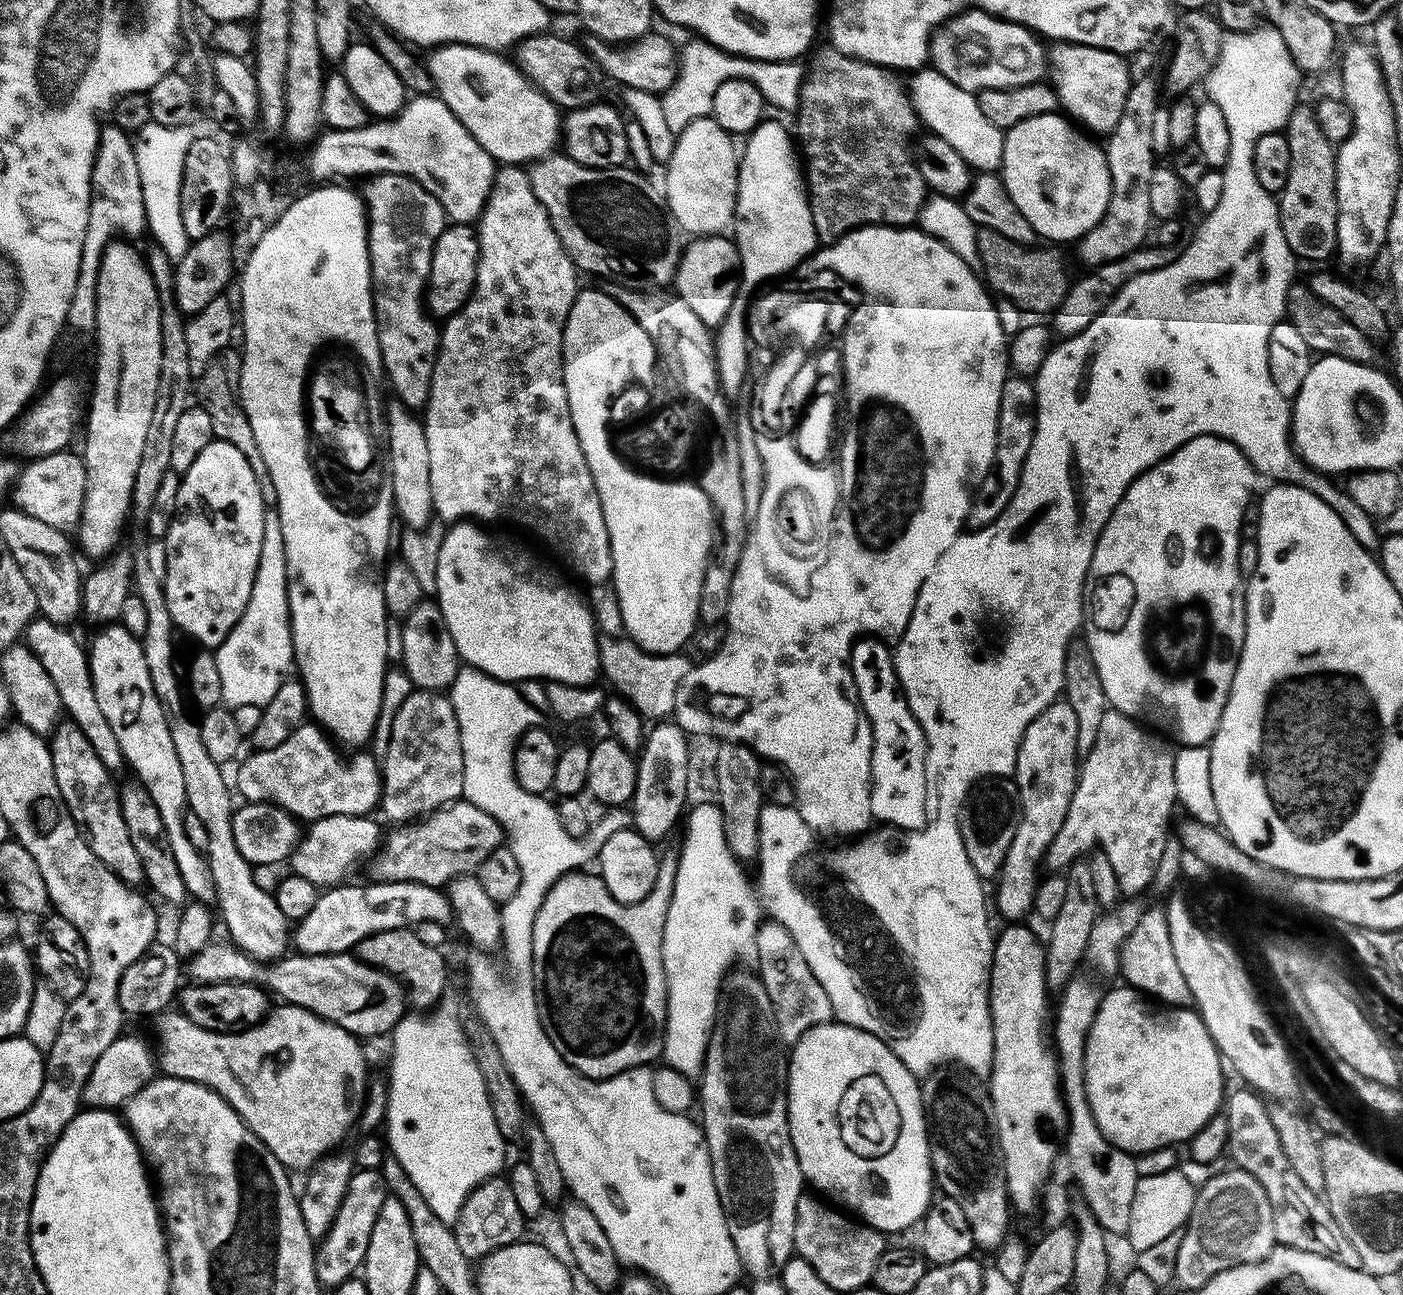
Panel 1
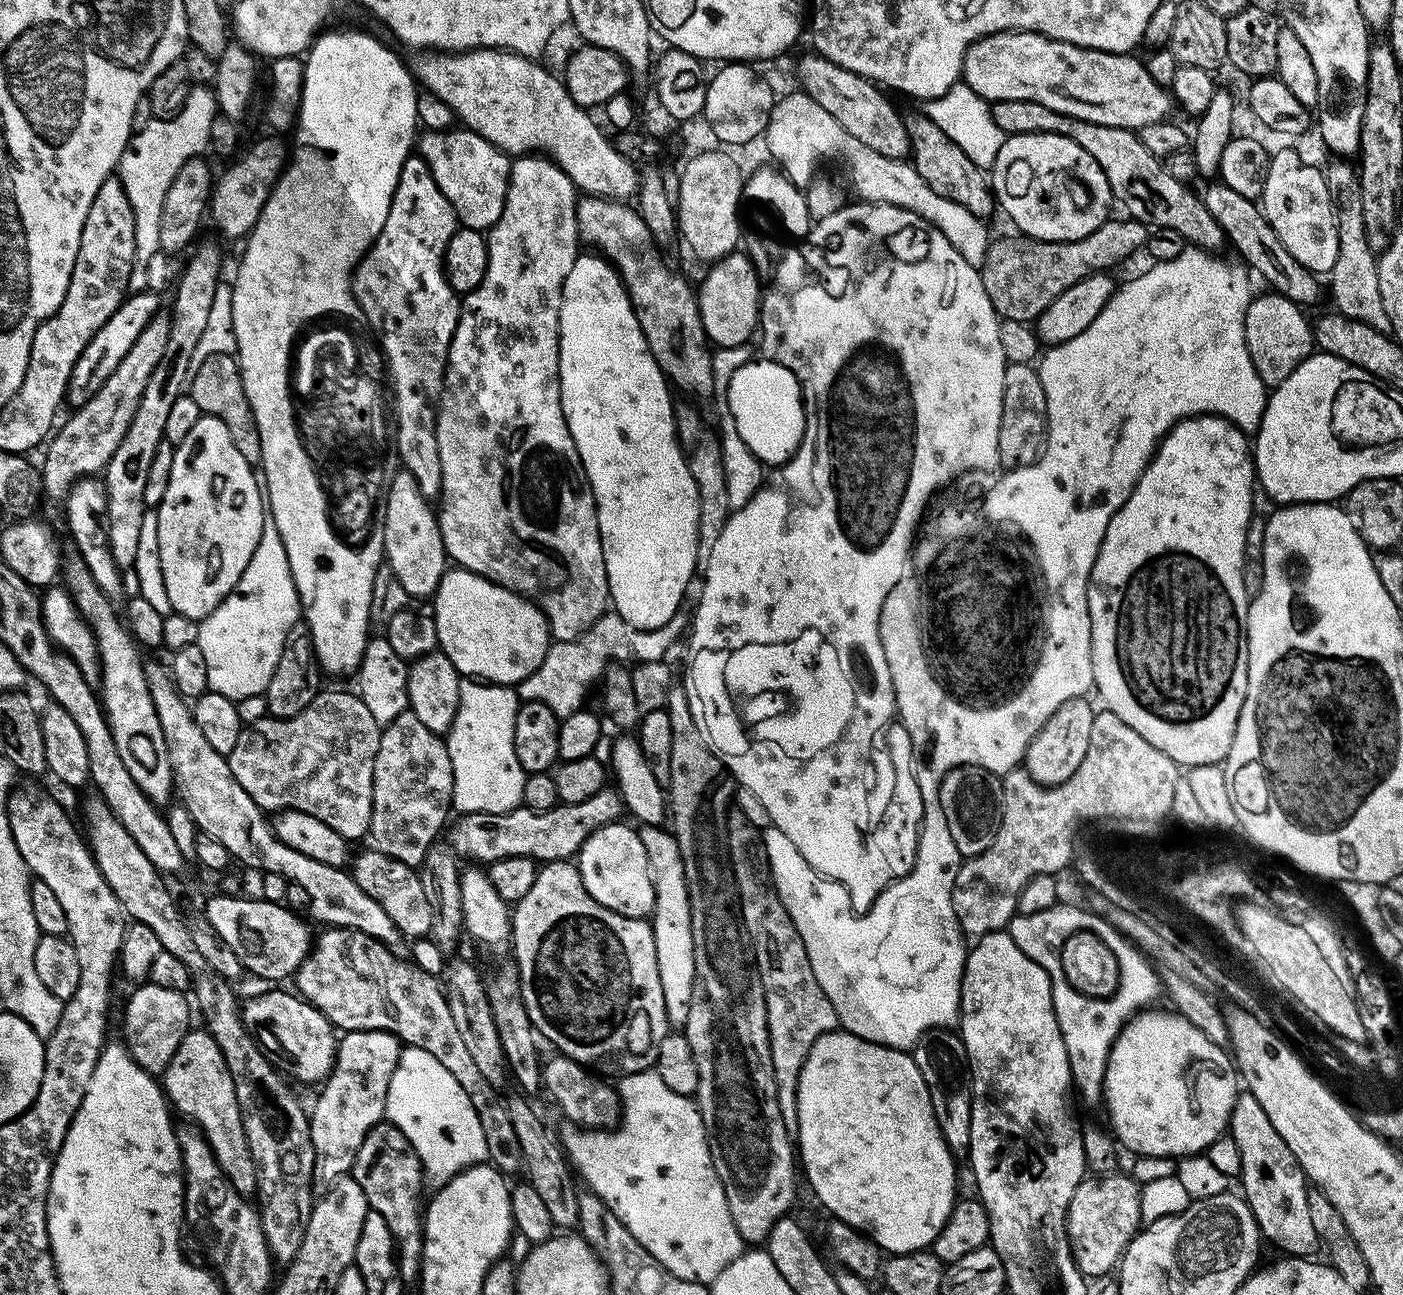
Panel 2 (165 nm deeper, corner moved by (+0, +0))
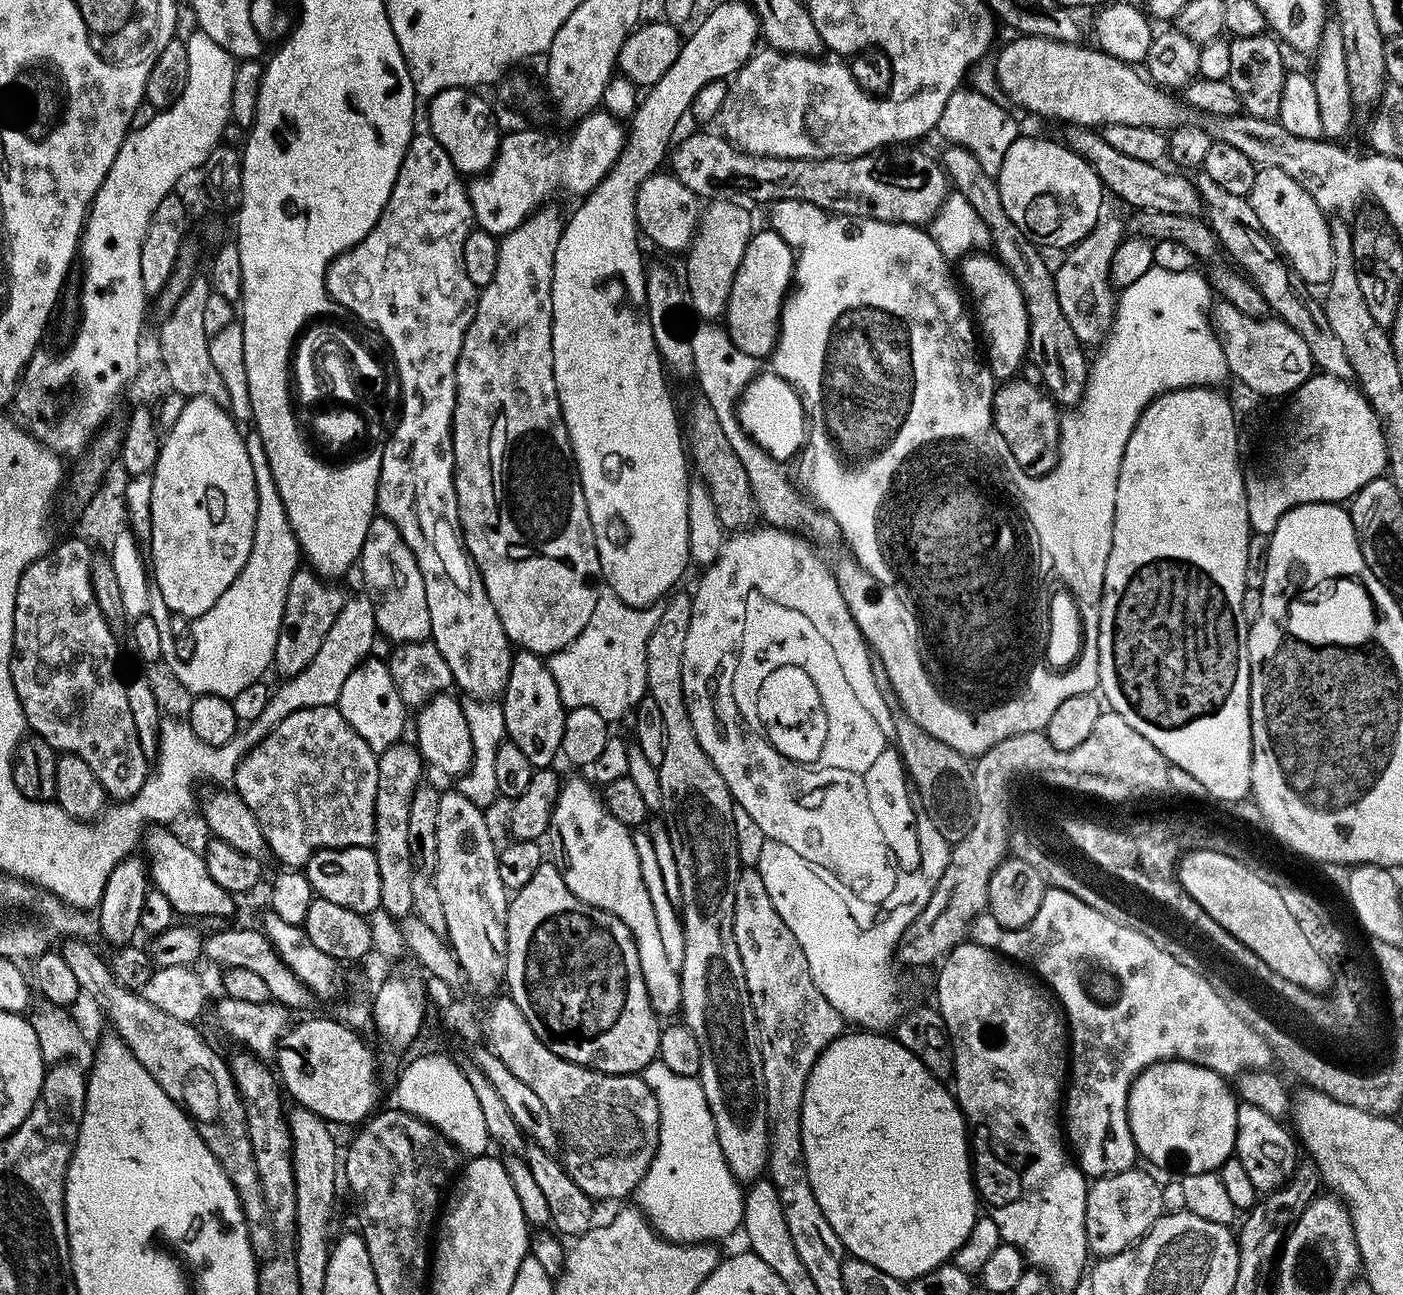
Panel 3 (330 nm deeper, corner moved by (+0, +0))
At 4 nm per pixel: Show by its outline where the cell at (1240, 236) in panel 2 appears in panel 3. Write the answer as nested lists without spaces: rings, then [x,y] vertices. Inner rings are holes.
[[[1071,124],[1065,127],[1063,143],[1076,152],[1084,160],[1086,160],[1095,170],[1100,178],[1100,182],[1105,189],[1112,193],[1114,192],[1118,197],[1122,198],[1126,203],[1132,205],[1133,209],[1141,211],[1162,212],[1162,213],[1180,213],[1183,216],[1199,215],[1204,208],[1204,203],[1200,199],[1198,189],[1195,183],[1187,175],[1173,172],[1174,174],[1166,174],[1157,163],[1150,163],[1146,161],[1136,160],[1124,153],[1119,153],[1118,150],[1112,148],[1110,144],[1104,139],[1103,135],[1088,127],[1087,125]]]

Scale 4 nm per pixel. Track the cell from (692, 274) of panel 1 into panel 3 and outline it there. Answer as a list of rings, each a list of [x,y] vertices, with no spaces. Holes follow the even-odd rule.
[[[773,230],[757,231],[742,254],[742,262],[734,274],[734,286],[730,290],[726,327],[728,336],[742,350],[757,358],[771,357],[780,334],[780,312],[784,297],[792,286],[794,271],[794,248]],[[728,320],[728,321],[727,321]]]

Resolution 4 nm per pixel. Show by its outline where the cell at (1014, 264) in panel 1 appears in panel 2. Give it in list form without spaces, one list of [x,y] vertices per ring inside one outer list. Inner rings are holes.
[[[1109,218],[1104,221],[1098,230],[1086,234],[1086,238],[1077,240],[1034,240],[1031,238],[1019,238],[1020,240],[996,240],[989,243],[986,250],[986,258],[978,269],[982,278],[982,286],[986,286],[986,294],[994,306],[994,310],[1005,320],[1017,320],[1023,324],[1034,322],[1062,294],[1062,290],[1068,290],[1087,276],[1092,276],[1095,272],[1105,272],[1112,270],[1115,264],[1120,264],[1123,260],[1128,260],[1136,251],[1143,249],[1148,242],[1150,233],[1149,225],[1142,223],[1135,218],[1123,218],[1115,220]]]

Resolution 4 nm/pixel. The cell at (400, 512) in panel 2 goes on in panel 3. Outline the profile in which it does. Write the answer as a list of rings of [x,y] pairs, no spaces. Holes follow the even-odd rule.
[[[377,514],[372,517],[370,530],[366,530],[366,542],[362,542],[359,568],[364,575],[364,584],[368,587],[367,595],[370,597],[379,635],[387,636],[389,641],[397,645],[427,641],[432,631],[422,572],[418,570],[410,546],[406,546],[394,522],[390,522],[385,516]]]

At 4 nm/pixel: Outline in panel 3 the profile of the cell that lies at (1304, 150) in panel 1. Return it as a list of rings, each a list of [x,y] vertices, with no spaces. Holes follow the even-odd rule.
[[[1261,167],[1254,178],[1250,199],[1258,222],[1262,222],[1266,234],[1276,243],[1293,273],[1308,284],[1327,285],[1334,270],[1330,220],[1314,198],[1282,169]]]

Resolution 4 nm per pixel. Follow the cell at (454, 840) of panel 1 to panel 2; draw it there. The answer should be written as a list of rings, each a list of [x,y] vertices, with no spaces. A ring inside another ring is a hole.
[[[605,786],[594,794],[594,798],[586,798],[586,802],[574,802],[573,804],[557,803],[555,807],[545,812],[536,812],[525,806],[519,806],[508,811],[499,810],[496,813],[465,812],[459,817],[461,819],[452,828],[450,843],[457,857],[468,859],[480,866],[492,864],[495,860],[502,858],[518,858],[525,856],[537,862],[551,862],[554,860],[568,860],[579,853],[580,848],[600,828],[607,824],[615,824],[625,815],[626,809],[623,798],[617,789]]]

